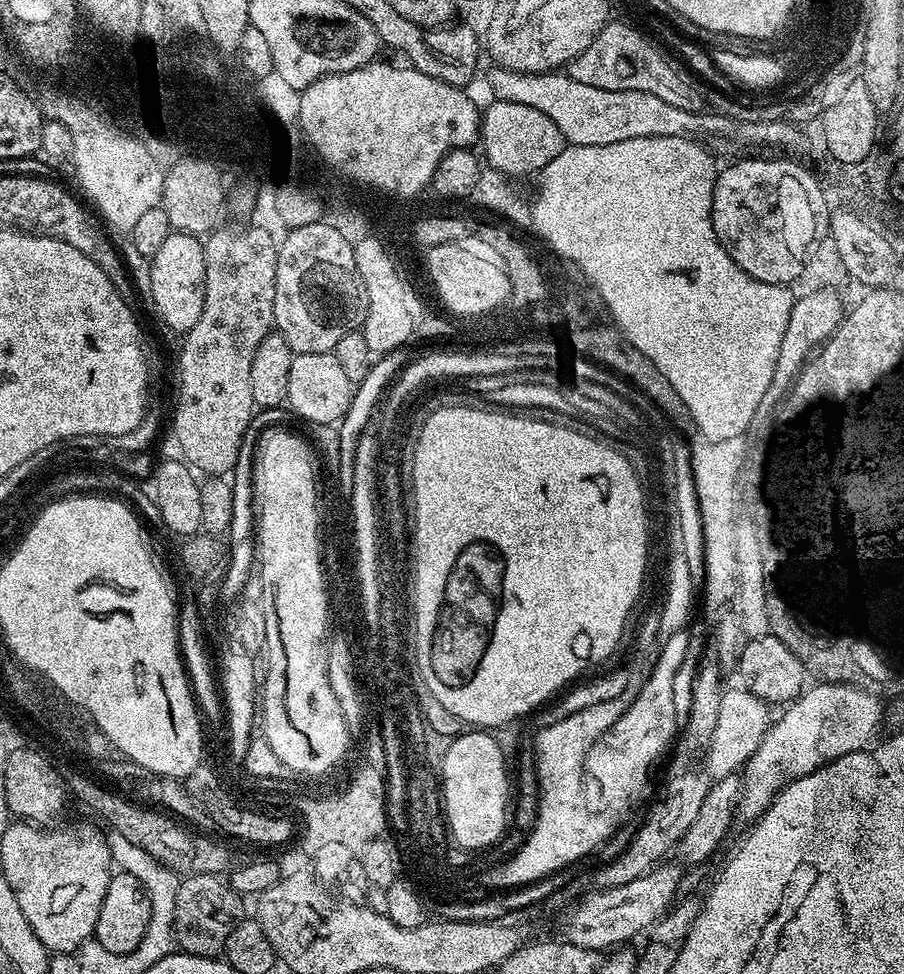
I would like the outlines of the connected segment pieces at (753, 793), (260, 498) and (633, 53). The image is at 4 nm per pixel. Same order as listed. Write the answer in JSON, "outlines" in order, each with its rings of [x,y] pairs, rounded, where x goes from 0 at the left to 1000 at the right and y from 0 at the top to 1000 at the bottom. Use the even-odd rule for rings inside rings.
{"outlines":[[[[903,700],[903,703],[890,705],[879,719],[871,724],[867,732],[860,734],[854,744],[847,749],[843,762],[823,784],[819,797],[819,818],[814,823],[813,837],[826,844],[835,844],[848,832],[854,820],[876,802],[895,797],[904,789],[923,782],[941,772],[955,772],[966,763],[965,755],[973,747],[973,738],[978,739],[980,727],[975,716],[968,709],[942,700]]],[[[292,441],[289,443],[287,451],[283,452],[283,462],[279,474],[279,504],[281,506],[281,522],[285,527],[285,545],[282,547],[281,553],[283,556],[283,573],[291,573],[292,575],[292,595],[296,595],[296,600],[301,600],[301,604],[305,604],[305,608],[301,608],[301,612],[305,612],[305,620],[310,620],[310,657],[305,657],[305,661],[296,661],[296,665],[301,665],[301,674],[319,674],[319,678],[301,678],[301,690],[296,690],[296,740],[292,742],[292,758],[298,760],[298,764],[303,774],[316,783],[320,789],[333,797],[348,797],[353,798],[357,794],[366,794],[368,790],[377,783],[381,775],[387,772],[387,753],[385,749],[385,742],[379,733],[378,722],[369,713],[369,708],[365,704],[365,692],[363,691],[363,670],[364,654],[365,654],[365,615],[364,615],[364,597],[361,594],[360,576],[356,574],[356,557],[354,559],[354,522],[350,518],[350,476],[345,473],[346,461],[341,461],[341,456],[332,448],[326,448],[323,444],[310,444],[314,441]]],[[[673,24],[668,30],[626,67],[626,75],[645,87],[662,88],[667,92],[708,92],[723,97],[754,113],[771,115],[777,110],[777,99],[765,86],[764,77],[756,70],[748,70],[698,24]]]]}

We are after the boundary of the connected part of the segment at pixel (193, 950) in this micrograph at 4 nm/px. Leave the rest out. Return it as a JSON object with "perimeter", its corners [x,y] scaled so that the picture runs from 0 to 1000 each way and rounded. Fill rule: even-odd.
{"perimeter":[[[217,896],[205,898],[194,919],[194,963],[196,974],[211,982],[240,983],[258,958],[259,952],[271,941],[269,919],[252,909],[242,898]]]}

